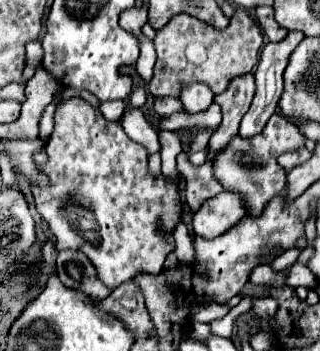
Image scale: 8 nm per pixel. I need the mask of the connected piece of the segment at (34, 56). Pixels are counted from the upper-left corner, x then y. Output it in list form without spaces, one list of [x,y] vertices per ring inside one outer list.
[[[31,42],[27,44],[27,64],[39,64],[43,60],[43,48],[41,42]]]

